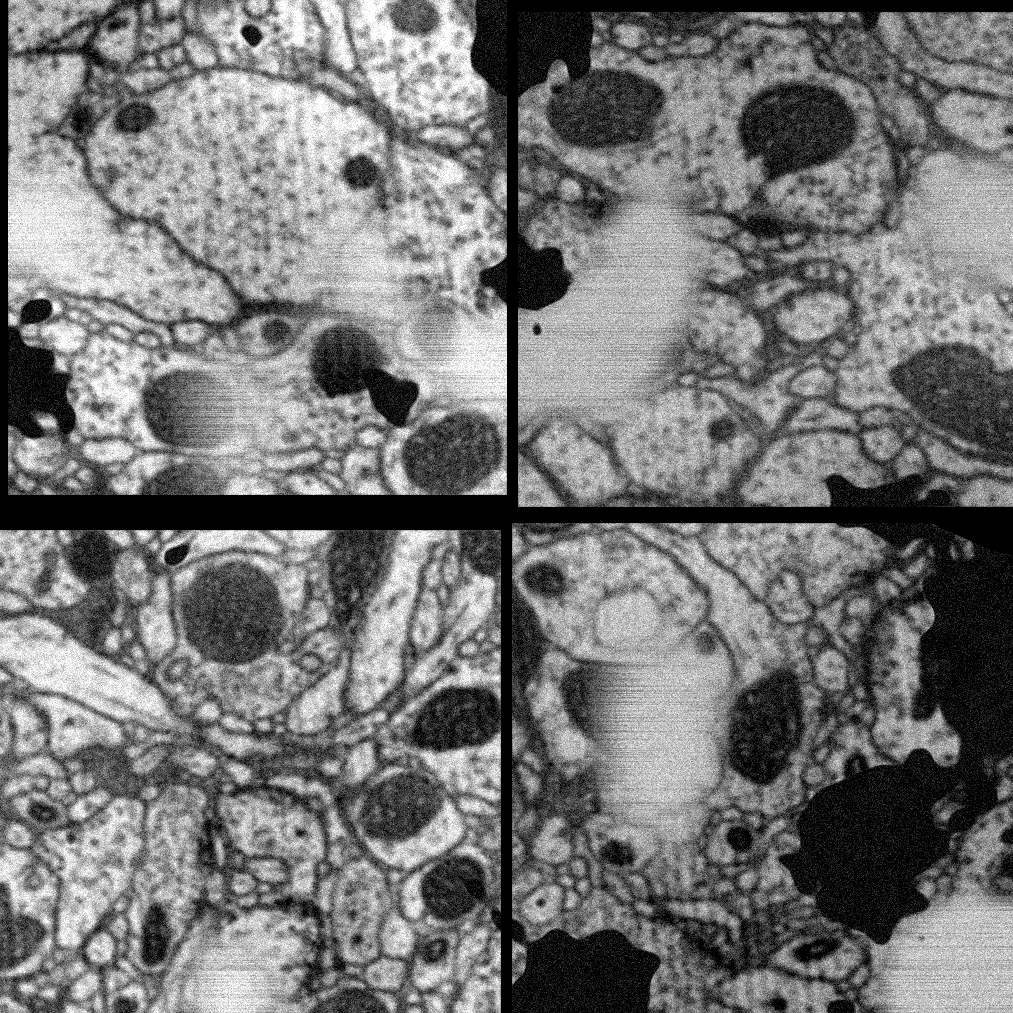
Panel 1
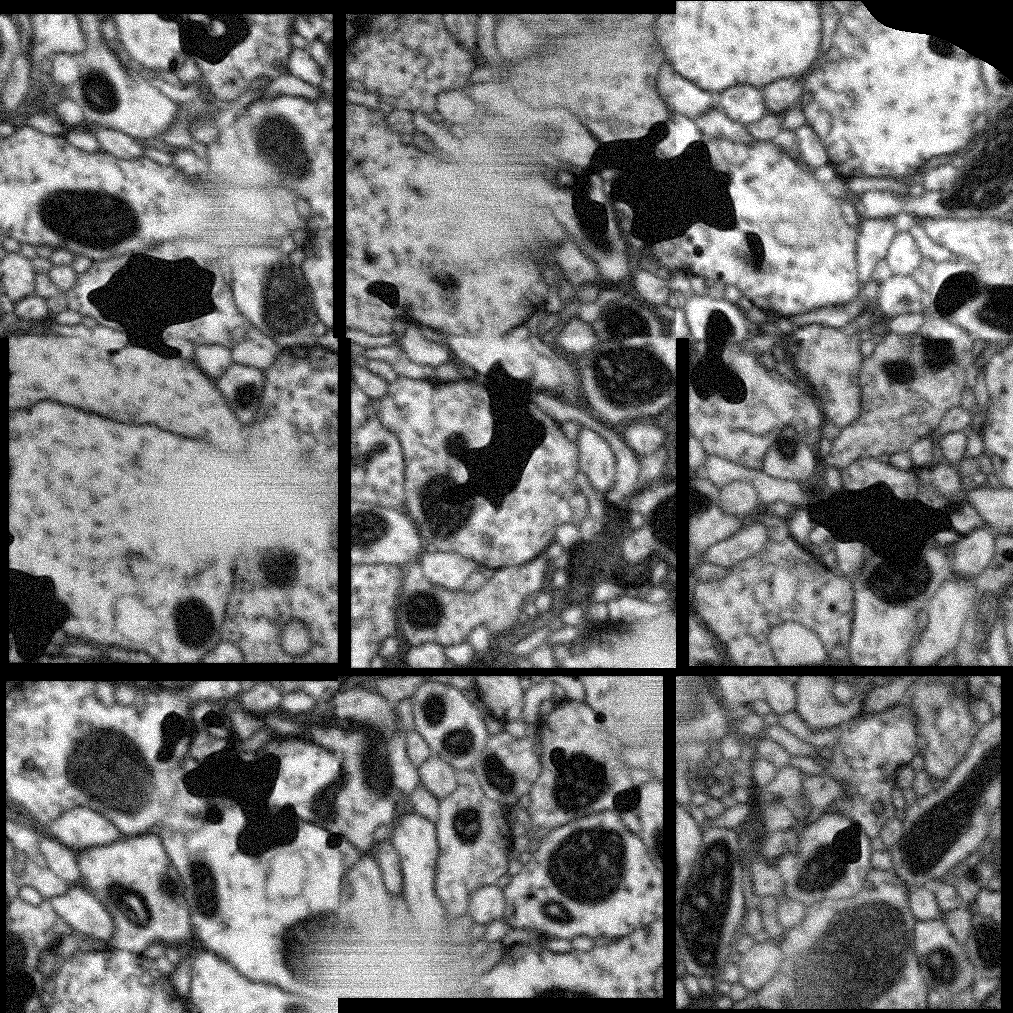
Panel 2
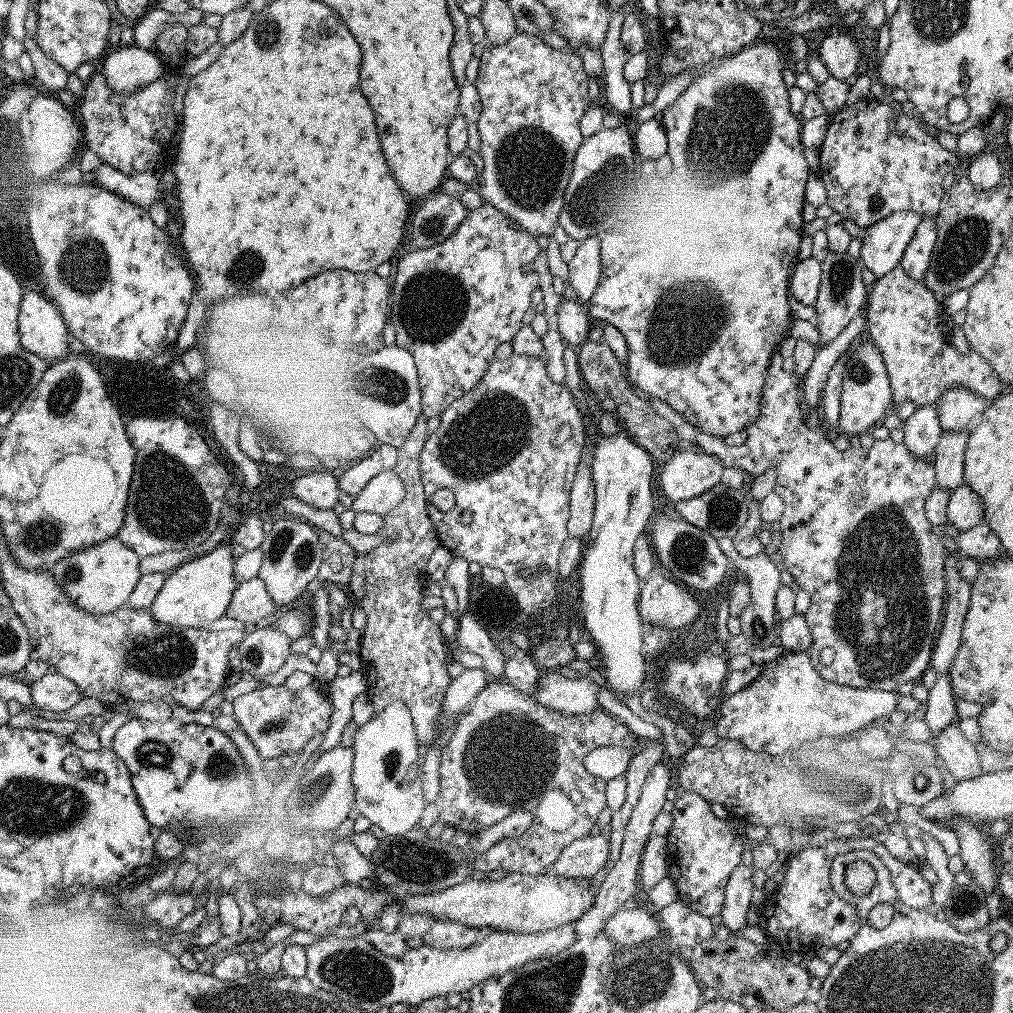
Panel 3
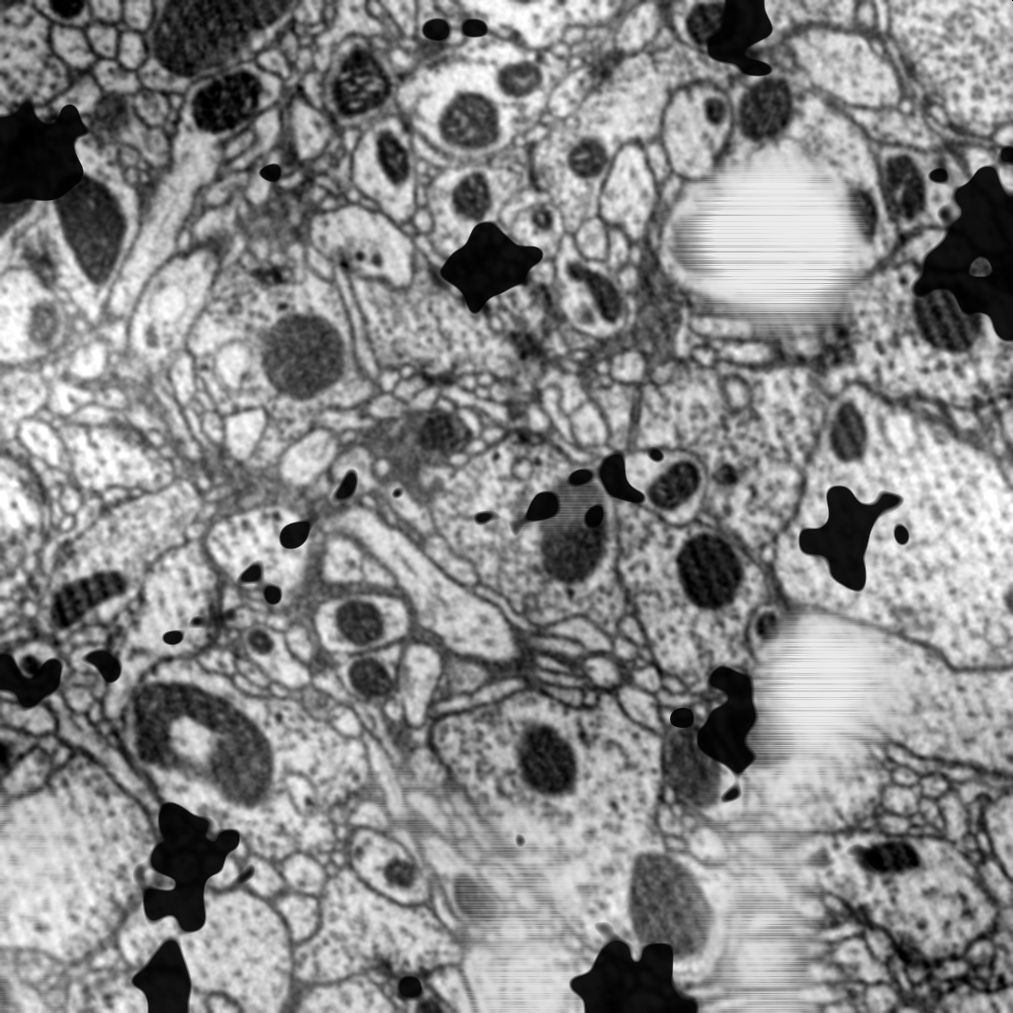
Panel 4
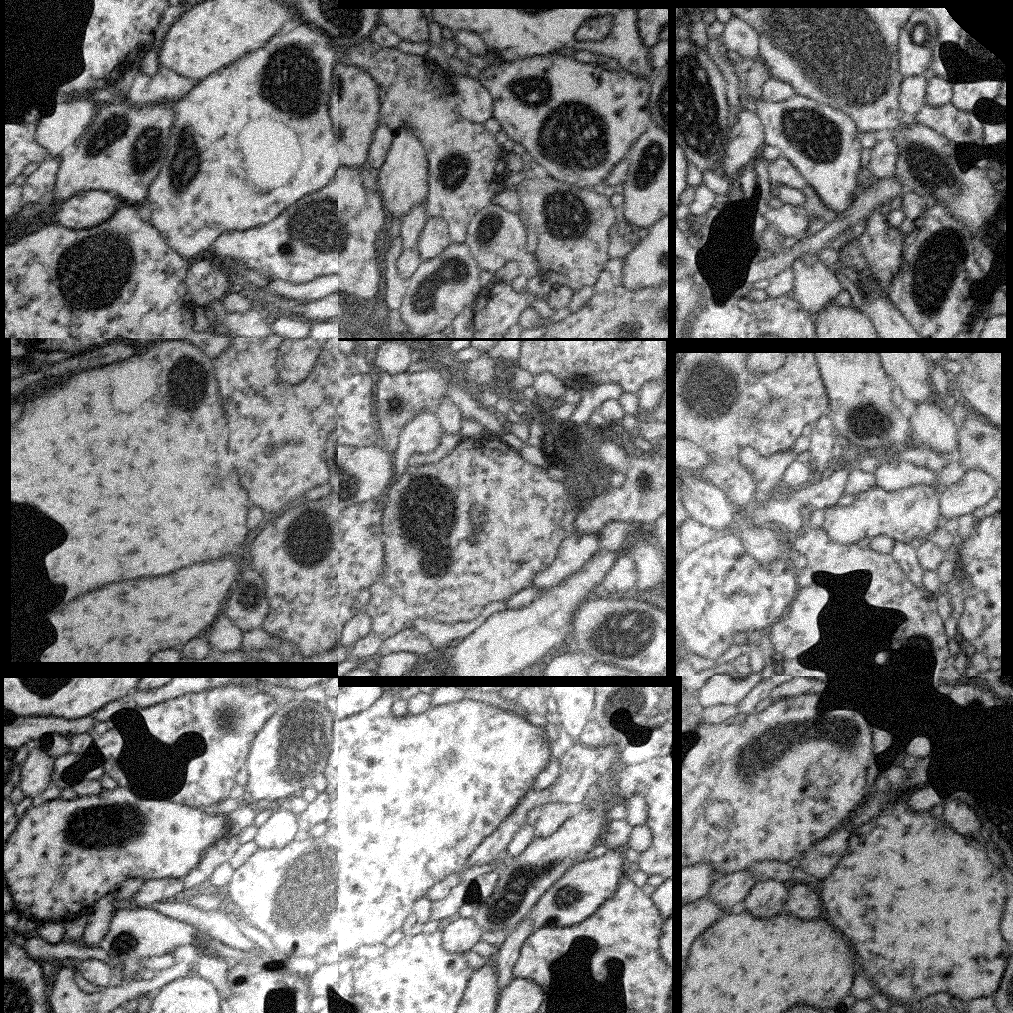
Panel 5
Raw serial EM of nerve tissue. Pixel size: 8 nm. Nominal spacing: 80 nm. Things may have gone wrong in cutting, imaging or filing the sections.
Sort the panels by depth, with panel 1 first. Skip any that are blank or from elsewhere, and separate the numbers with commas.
1, 3, 4, 5, 2

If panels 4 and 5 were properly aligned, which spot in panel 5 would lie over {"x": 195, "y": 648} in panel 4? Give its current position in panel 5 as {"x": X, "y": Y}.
{"x": 809, "y": 676}

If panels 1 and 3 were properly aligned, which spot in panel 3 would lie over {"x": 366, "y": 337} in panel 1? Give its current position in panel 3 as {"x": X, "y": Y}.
{"x": 403, "y": 317}

